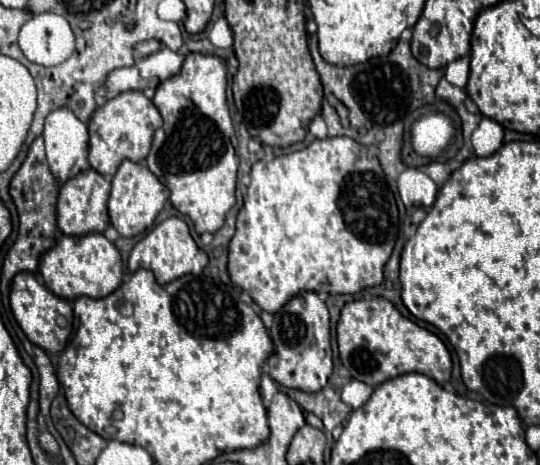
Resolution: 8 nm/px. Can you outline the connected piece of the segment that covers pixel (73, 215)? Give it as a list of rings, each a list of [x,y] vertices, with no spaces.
[[[88,169],[78,173],[76,177],[68,179],[58,193],[58,205],[56,205],[56,213],[58,213],[58,229],[64,235],[90,235],[90,233],[104,233],[106,227],[110,225],[108,219],[108,195],[110,195],[110,181],[106,177],[102,177],[98,171]]]

